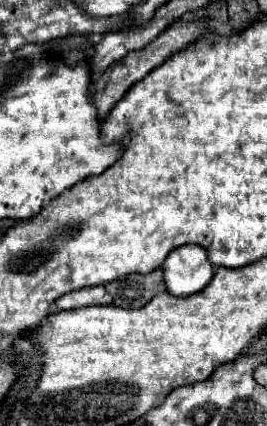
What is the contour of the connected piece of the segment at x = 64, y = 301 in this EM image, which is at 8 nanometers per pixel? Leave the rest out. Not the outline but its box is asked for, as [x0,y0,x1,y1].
[54,287,112,311]

